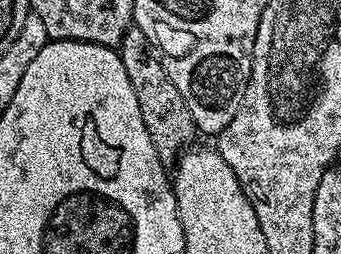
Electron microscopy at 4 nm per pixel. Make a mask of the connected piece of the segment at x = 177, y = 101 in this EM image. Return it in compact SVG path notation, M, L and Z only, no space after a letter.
M131 26L116 51L124 62L124 70L128 70L128 82L132 82L132 90L136 90L136 102L140 102L140 118L144 118L144 126L148 126L148 138L152 138L152 146L156 146L156 154L162 163L173 165L195 143L196 129L192 114L188 114L188 106L184 98L180 98L180 90L176 90L172 78L168 78L168 70L164 70L162 58L152 42L148 42L144 30Z

